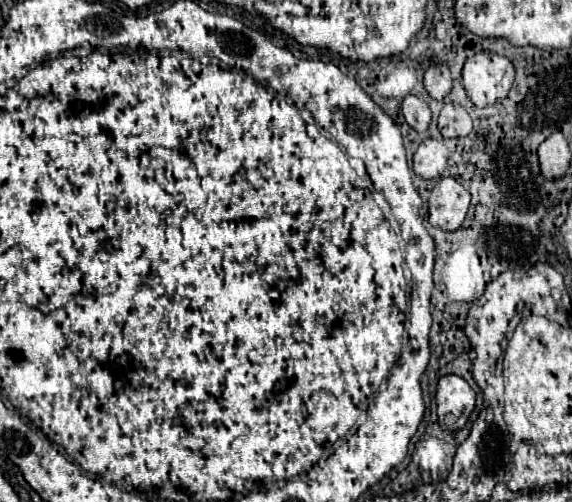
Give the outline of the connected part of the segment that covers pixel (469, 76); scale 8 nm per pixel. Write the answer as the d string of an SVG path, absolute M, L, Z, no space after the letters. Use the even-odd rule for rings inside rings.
M476 52L462 70L462 84L474 106L488 106L508 96L514 84L514 64L494 52Z

